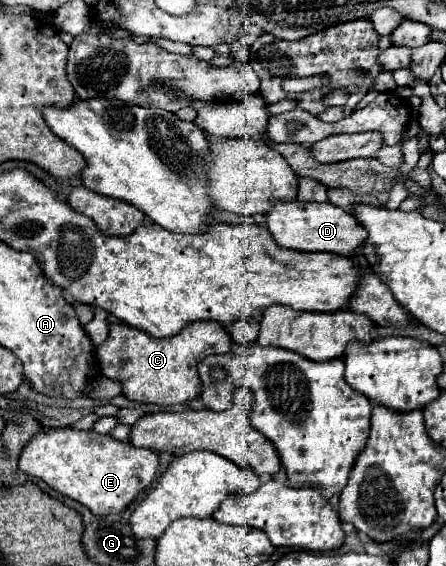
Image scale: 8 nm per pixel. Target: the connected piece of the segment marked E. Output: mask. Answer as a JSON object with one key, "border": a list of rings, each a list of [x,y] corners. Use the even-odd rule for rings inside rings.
{"border":[[[72,428],[42,430],[28,442],[20,454],[20,470],[44,480],[56,492],[84,504],[96,516],[122,512],[156,480],[160,458],[150,448],[134,448],[128,442],[112,440],[110,436],[92,430],[78,432]]]}

